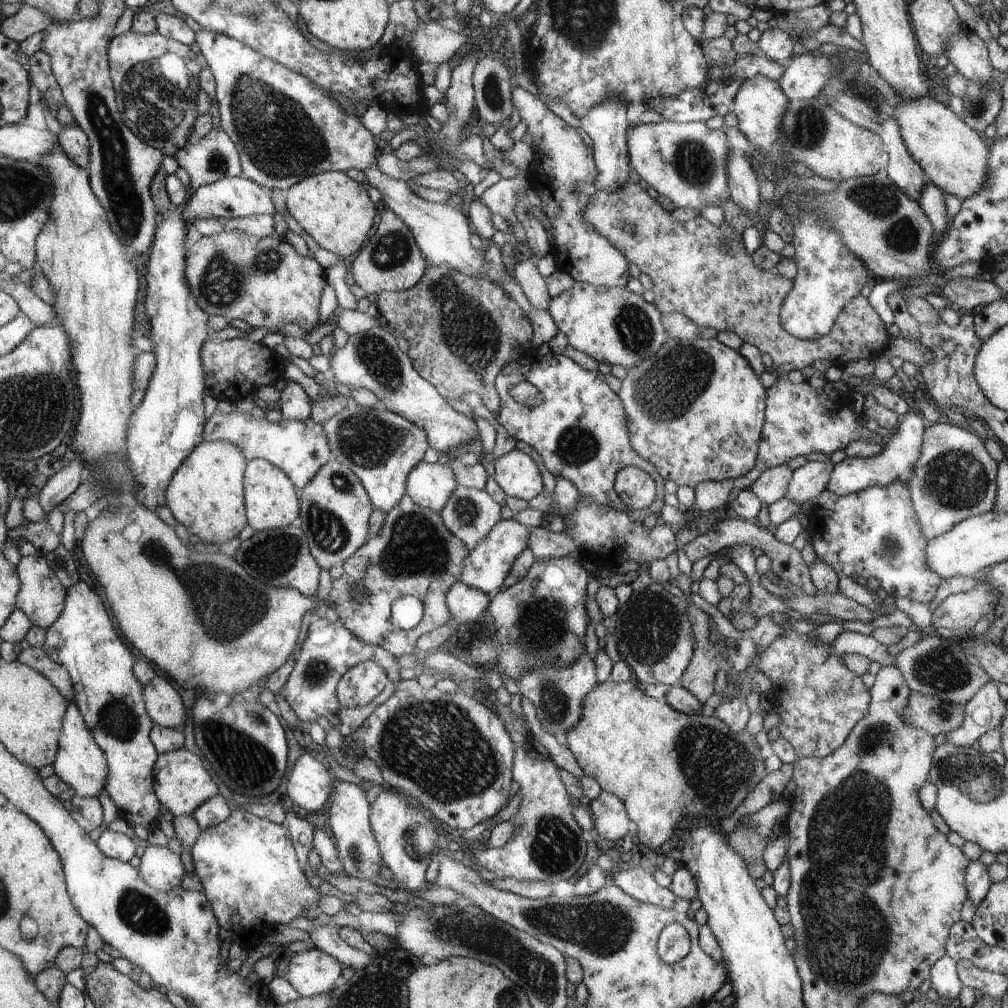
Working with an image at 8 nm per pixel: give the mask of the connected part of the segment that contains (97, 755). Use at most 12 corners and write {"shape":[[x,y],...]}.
{"shape":[[76,700],[52,766],[75,795],[97,797],[109,774]]}

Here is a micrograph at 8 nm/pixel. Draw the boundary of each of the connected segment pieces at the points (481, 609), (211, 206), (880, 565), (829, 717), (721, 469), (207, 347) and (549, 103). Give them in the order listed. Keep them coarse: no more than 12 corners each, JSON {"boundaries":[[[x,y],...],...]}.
{"boundaries":[[[458,582],[446,603],[465,631],[488,611],[485,593]],[[225,177],[192,192],[183,217],[274,215],[270,190]],[[902,481],[825,489],[806,530],[839,578],[930,604],[912,492]],[[793,629],[760,656],[799,758],[827,758],[869,713],[864,682]],[[717,339],[621,381],[638,455],[695,488],[757,465],[767,390]],[[243,337],[210,340],[206,395],[234,404],[283,378],[284,359]],[[607,97],[580,120],[561,100],[544,104],[592,139],[596,190],[628,180],[630,124],[622,97]]]}

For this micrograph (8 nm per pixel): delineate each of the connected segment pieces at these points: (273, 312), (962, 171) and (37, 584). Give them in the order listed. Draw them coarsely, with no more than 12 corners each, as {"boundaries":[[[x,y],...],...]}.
{"boundaries":[[[280,236],[187,251],[209,316],[312,331],[326,272]],[[896,105],[908,153],[959,200],[989,182],[990,147],[949,106]],[[44,554],[22,556],[16,608],[46,631],[68,590]]]}

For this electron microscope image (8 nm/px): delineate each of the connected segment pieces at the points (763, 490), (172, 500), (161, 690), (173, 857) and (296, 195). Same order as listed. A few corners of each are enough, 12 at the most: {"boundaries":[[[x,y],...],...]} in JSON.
{"boundaries":[[[785,465],[761,472],[749,490],[762,504],[785,496],[792,472]],[[204,440],[173,475],[165,506],[194,541],[248,525],[246,460]],[[164,676],[144,686],[145,707],[155,724],[184,730],[186,710]],[[148,845],[140,870],[158,891],[180,887],[187,874],[181,856]],[[341,171],[287,192],[292,218],[321,249],[362,250],[376,206]]]}

